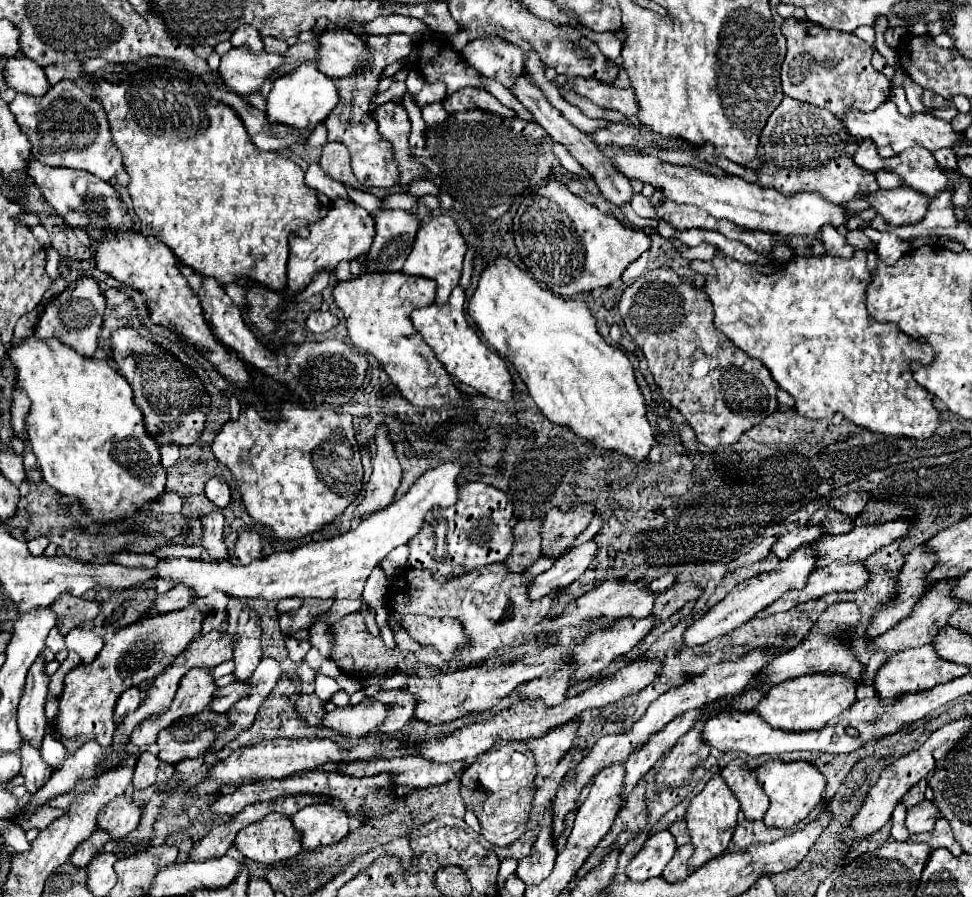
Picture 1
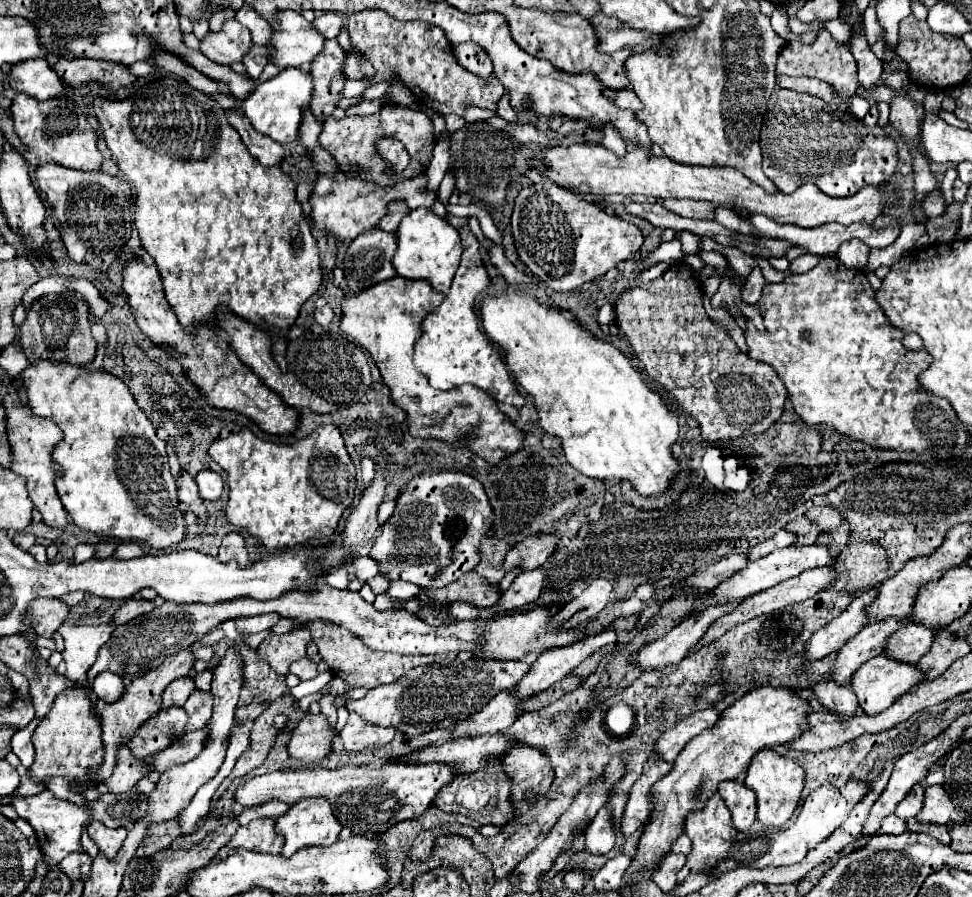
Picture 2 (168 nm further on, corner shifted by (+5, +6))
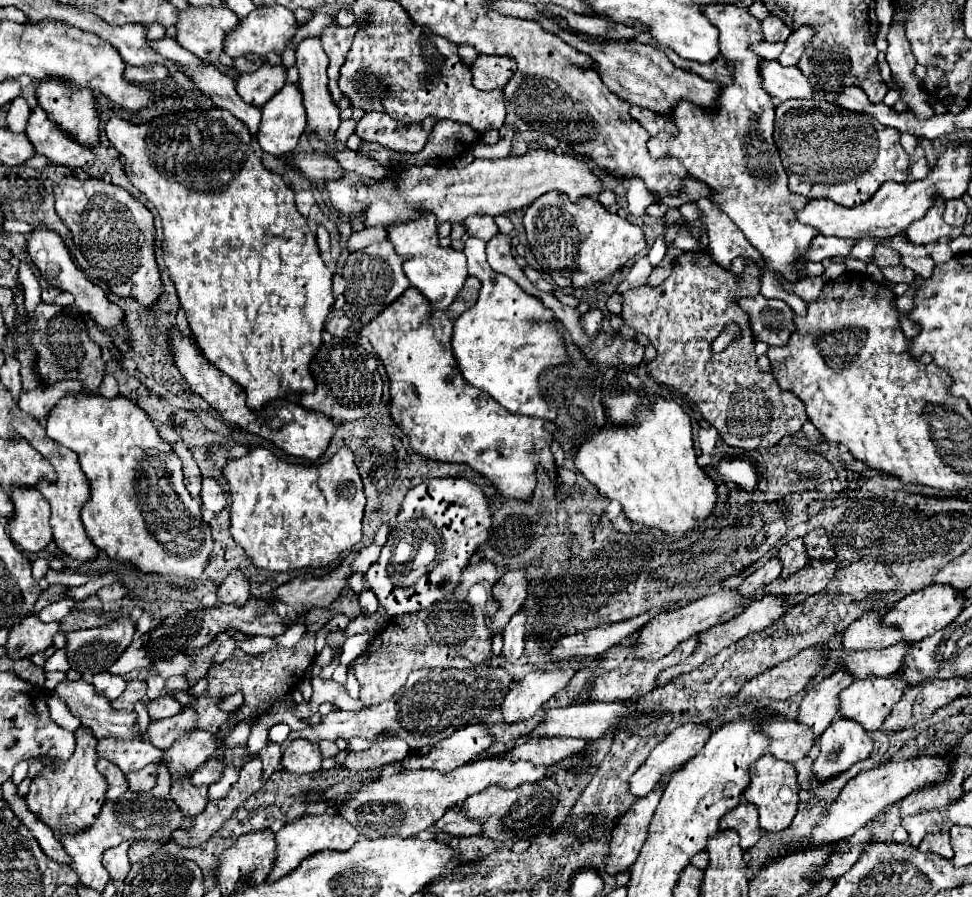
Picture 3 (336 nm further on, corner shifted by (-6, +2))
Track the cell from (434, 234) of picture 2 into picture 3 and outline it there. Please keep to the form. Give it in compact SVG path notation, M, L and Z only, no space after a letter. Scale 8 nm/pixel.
M423 215L413 223L387 227L387 233L389 233L389 241L395 245L395 253L405 257L403 271L411 281L411 285L419 289L433 303L435 309L445 309L455 299L455 295L459 293L459 289L467 279L465 253L455 251L453 247L439 245L439 233L433 215Z

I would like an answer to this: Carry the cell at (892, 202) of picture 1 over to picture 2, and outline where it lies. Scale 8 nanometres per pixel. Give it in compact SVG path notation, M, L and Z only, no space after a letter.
M936 189L936 191L932 191L928 197L926 197L926 201L924 201L924 211L926 211L926 215L928 217L940 217L940 215L944 215L944 209L946 209L946 203L944 203L944 197L942 197L942 191L940 189Z

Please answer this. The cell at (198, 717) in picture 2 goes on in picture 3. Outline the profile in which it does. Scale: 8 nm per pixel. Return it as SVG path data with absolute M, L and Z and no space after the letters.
M185 707L175 717L153 721L145 733L145 739L151 741L155 747L167 751L179 737L193 733L195 729L197 729L197 711L193 707Z

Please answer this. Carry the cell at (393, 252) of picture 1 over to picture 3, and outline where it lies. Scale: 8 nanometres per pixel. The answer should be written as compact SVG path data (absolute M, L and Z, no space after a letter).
M389 241L373 243L365 249L353 251L341 275L347 281L345 299L351 305L353 315L357 315L357 319L361 321L361 325L369 323L369 319L373 319L379 311L383 311L391 301L395 301L409 287L409 279L401 271L401 257L395 255L393 245Z

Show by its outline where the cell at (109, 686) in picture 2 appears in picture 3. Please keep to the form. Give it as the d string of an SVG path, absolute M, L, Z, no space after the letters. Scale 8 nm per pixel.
M97 673L93 677L93 685L97 687L97 691L101 691L107 699L117 699L125 687L127 687L127 681L123 677L117 677L117 675L111 675L111 673Z

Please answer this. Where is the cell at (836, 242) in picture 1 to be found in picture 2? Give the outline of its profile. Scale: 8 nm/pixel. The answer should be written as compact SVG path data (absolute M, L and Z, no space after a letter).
M850 239L846 243L842 243L842 247L838 249L838 259L846 265L846 267L856 267L856 269L864 269L866 267L866 257L870 253L870 247L866 247L866 243L858 241L858 239Z

